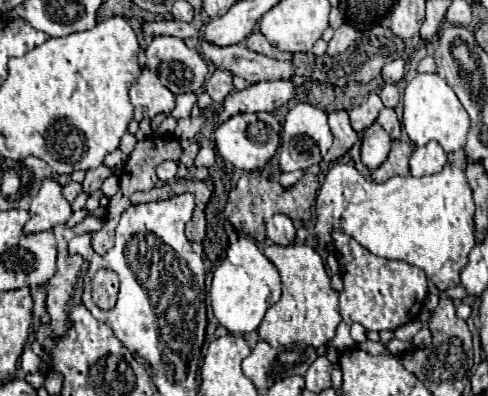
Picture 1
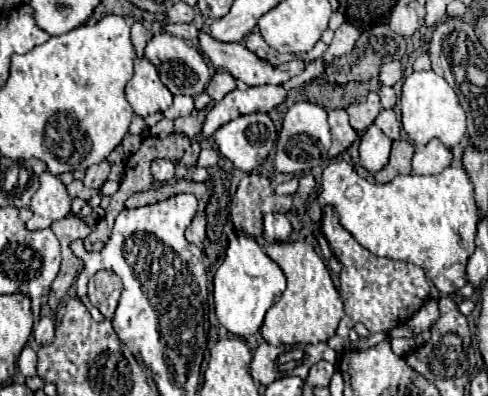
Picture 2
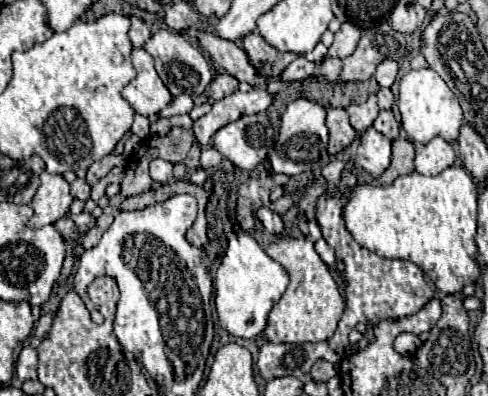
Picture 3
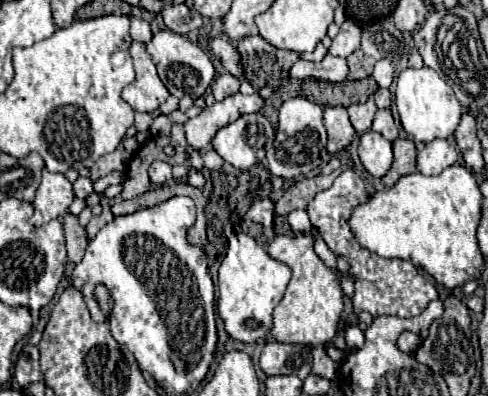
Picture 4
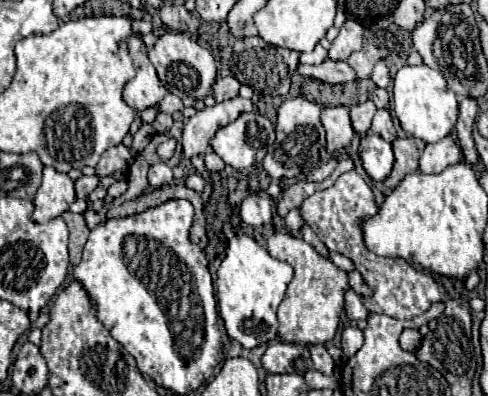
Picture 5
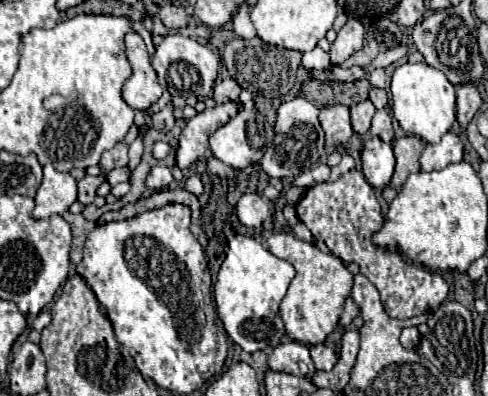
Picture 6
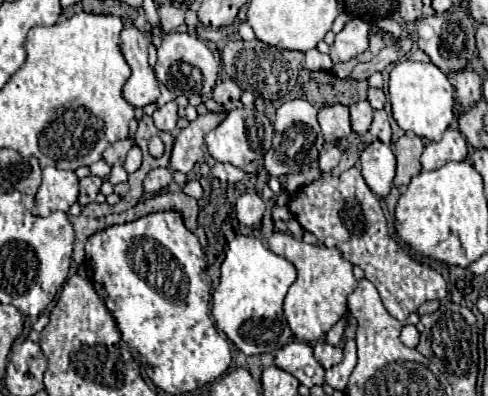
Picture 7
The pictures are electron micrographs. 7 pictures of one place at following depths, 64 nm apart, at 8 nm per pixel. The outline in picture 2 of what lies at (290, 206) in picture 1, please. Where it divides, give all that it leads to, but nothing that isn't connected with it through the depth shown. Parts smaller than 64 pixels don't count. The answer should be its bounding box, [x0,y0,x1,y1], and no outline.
[230,174,314,236]

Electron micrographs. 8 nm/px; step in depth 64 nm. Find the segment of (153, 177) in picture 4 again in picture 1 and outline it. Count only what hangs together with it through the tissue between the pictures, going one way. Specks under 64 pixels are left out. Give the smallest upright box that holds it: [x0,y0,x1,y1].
[156,162,178,182]

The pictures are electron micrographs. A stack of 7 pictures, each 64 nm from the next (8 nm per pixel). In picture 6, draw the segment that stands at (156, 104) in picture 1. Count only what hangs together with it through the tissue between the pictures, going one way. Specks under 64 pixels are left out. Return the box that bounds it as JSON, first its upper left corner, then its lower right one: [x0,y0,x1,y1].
[122,32,162,110]

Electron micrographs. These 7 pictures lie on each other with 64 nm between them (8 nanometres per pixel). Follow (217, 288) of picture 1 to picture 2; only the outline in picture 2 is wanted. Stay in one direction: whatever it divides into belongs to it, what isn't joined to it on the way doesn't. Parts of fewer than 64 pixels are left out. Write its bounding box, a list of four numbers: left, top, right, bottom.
[214,234,286,338]

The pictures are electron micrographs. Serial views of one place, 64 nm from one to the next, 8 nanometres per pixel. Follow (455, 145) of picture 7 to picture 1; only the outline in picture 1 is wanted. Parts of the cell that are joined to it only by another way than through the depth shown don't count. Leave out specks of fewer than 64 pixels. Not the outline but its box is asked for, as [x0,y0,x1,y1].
[410,142,448,176]

